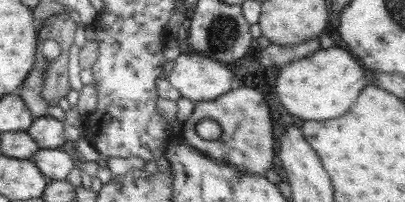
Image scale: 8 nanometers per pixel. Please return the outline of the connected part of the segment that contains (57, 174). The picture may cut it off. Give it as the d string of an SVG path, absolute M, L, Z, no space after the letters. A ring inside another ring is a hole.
M43 149L35 151L31 160L47 182L50 180L65 180L73 169L73 161L68 153L60 149Z

